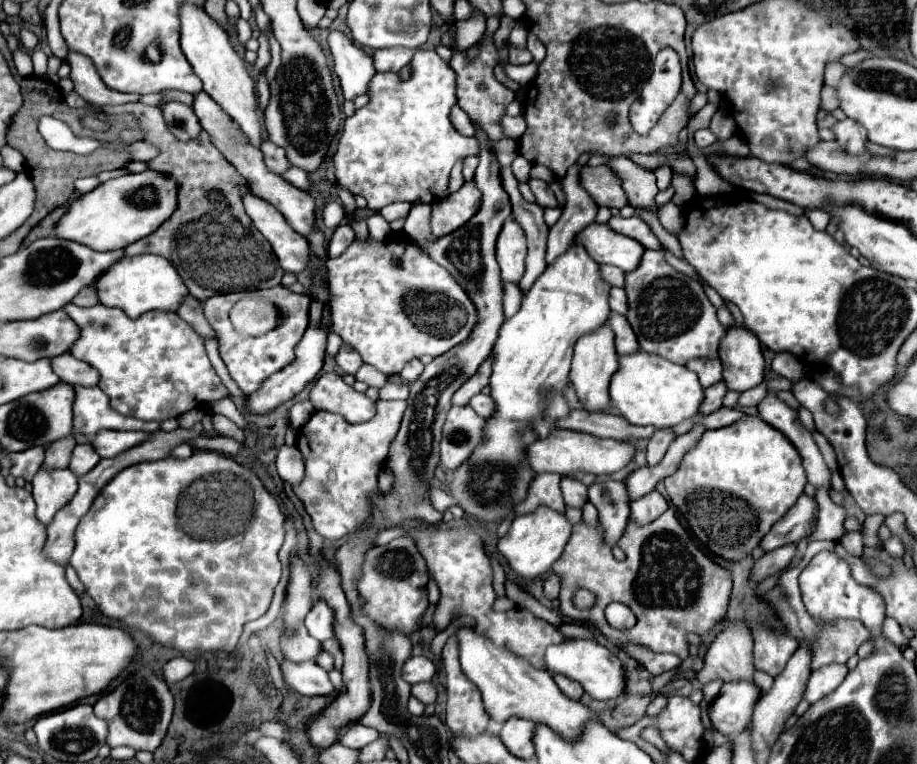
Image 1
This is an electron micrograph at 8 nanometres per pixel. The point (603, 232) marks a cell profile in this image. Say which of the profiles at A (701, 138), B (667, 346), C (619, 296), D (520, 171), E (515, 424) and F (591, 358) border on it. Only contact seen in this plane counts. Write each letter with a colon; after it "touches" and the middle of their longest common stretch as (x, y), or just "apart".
A: apart
B: touches (638, 264)
C: apart
D: apart
E: touches (587, 251)
F: apart

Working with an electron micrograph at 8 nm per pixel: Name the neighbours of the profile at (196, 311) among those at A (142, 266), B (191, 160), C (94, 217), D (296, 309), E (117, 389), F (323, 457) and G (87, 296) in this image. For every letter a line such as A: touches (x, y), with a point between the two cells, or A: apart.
A: touches (181, 301)
B: touches (195, 297)
C: apart
D: touches (209, 322)
E: touches (189, 326)
F: apart
G: apart

